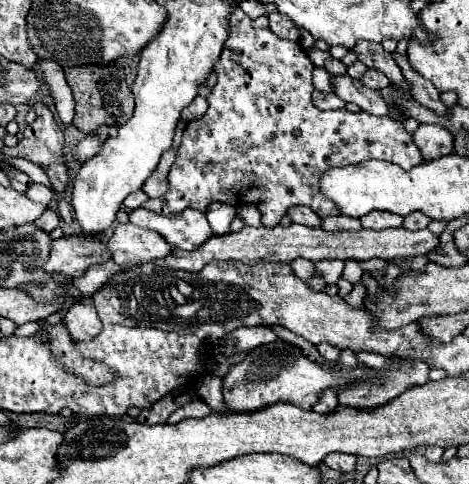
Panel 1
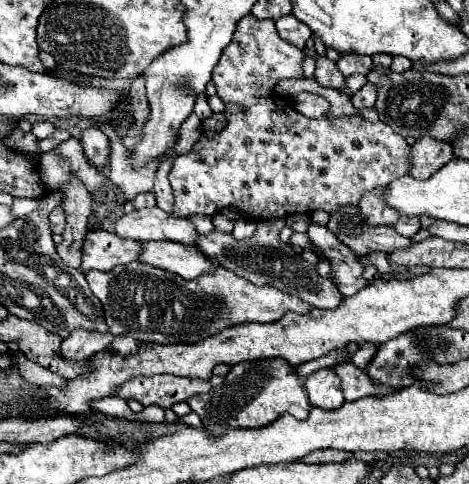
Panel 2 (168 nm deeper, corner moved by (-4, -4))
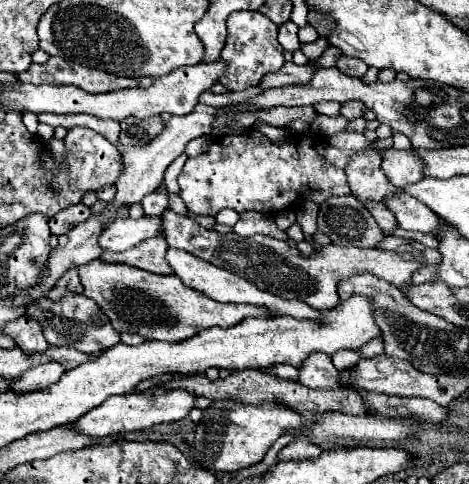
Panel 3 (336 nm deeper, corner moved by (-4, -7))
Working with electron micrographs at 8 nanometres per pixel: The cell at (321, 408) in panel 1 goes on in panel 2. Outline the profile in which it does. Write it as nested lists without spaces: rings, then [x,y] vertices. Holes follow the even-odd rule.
[[[333,367],[319,369],[311,373],[311,377],[305,379],[305,389],[309,395],[311,405],[321,407],[321,409],[337,409],[343,405],[343,393],[339,385],[339,377],[331,373]]]

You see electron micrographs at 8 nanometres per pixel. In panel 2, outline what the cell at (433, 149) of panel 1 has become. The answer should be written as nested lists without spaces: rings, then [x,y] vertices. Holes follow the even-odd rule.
[[[421,137],[411,147],[411,169],[409,175],[415,179],[429,179],[439,167],[453,159],[453,147],[449,143]]]

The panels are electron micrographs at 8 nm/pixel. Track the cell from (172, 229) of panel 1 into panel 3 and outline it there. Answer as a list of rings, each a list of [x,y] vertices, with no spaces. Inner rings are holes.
[[[141,216],[137,220],[133,218],[115,218],[101,236],[101,248],[111,250],[111,252],[123,252],[129,250],[131,246],[161,236],[163,230],[163,220],[161,216]]]

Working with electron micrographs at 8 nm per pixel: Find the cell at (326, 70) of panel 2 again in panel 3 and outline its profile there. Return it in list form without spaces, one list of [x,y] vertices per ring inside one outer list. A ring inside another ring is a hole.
[[[285,62],[285,66],[279,72],[267,74],[261,82],[259,88],[269,90],[269,88],[277,88],[277,86],[287,86],[287,84],[307,84],[311,82],[313,74],[319,70],[317,64],[309,62],[305,66],[297,66],[293,62]]]

